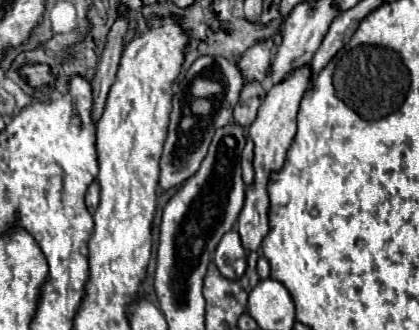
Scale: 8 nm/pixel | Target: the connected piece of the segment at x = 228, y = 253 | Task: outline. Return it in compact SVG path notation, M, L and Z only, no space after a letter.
M235 230L227 232L227 234L223 236L223 240L221 240L221 244L217 246L215 264L217 264L217 260L221 260L221 258L223 258L223 260L231 260L237 278L243 276L245 266L247 266L247 264L245 264L245 250L243 250L241 240L239 240L239 234L237 234Z

